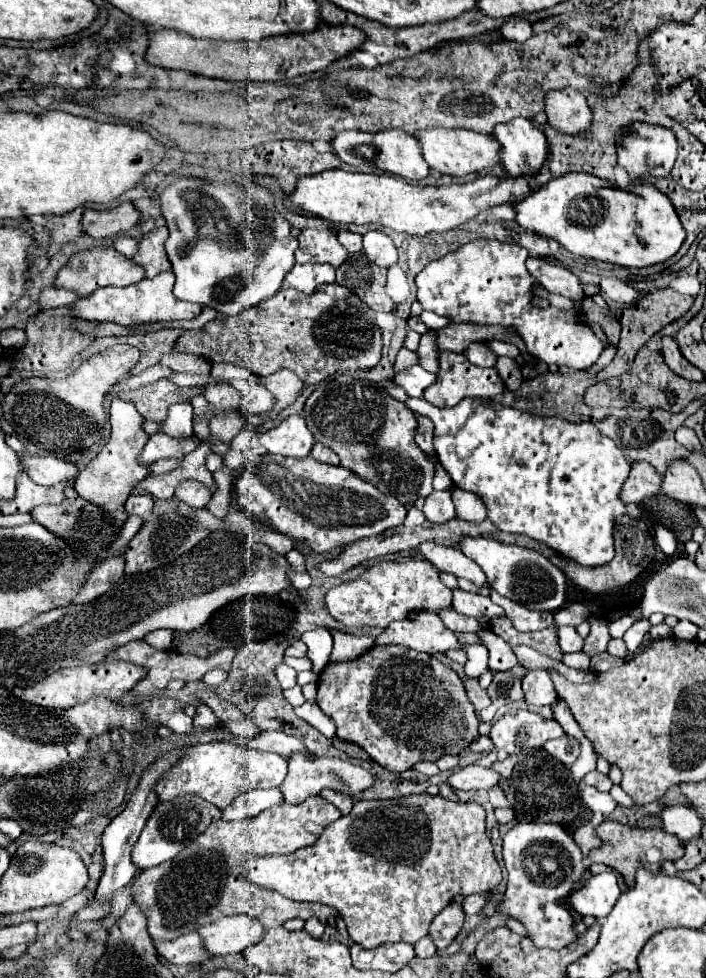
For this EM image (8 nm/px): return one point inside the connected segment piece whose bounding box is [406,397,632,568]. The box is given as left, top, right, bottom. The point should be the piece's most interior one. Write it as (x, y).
(557, 482)

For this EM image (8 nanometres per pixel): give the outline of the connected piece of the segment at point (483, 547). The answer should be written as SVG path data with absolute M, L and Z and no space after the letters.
M468 538L462 540L460 550L474 560L486 574L488 584L502 596L532 608L532 610L550 610L560 608L566 596L566 576L550 564L548 558L544 558L536 550L520 548L520 546L508 546L496 540L486 540L486 538Z

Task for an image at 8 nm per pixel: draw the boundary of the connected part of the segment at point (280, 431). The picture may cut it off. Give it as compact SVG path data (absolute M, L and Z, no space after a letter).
M296 414L280 422L276 428L262 432L258 436L258 442L272 454L304 458L312 450L314 436L310 434L304 418Z

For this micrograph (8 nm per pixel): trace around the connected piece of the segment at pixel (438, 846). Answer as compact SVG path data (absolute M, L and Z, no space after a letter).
M414 794L414 796L402 796L402 798L390 798L390 800L356 800L350 814L346 814L340 820L336 820L334 824L330 824L312 846L306 846L306 848L296 850L286 856L262 856L262 858L246 856L244 862L246 862L246 872L248 872L250 880L258 886L276 890L278 894L282 894L290 900L296 900L296 902L320 902L320 904L330 904L330 906L338 908L338 912L342 912L344 922L348 926L350 940L362 944L364 948L374 948L384 942L416 944L420 938L424 938L428 934L428 928L430 928L430 922L434 920L434 916L440 914L456 896L468 896L468 894L492 890L502 880L502 868L494 856L490 836L486 834L484 808L478 804L472 804L472 802L454 802L454 800L446 800L442 796L428 796L428 794Z

